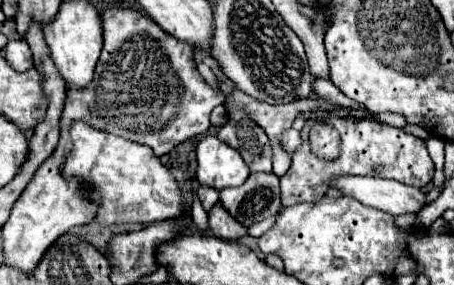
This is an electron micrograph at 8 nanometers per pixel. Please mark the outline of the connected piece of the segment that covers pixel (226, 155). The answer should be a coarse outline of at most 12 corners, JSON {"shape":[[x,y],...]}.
{"shape":[[207,135],[197,145],[197,181],[243,185],[249,167],[237,149]]}

